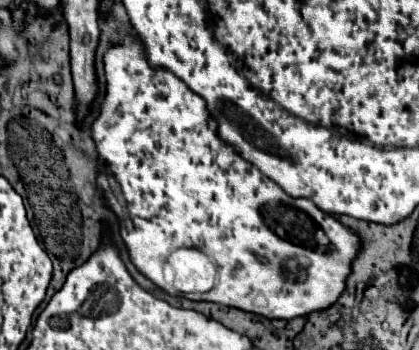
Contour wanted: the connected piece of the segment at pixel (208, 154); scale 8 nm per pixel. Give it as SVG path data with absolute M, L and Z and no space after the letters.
M138 41L108 49L104 71L106 97L92 125L92 137L100 153L98 185L104 189L108 205L120 217L122 239L142 275L172 293L162 271L166 257L174 249L200 249L214 261L218 279L208 293L188 295L194 301L214 301L268 319L294 319L326 309L338 299L350 273L350 259L358 251L354 233L320 211L310 199L290 197L252 163L242 161L236 151L220 143L212 133L214 123L210 123L204 99L190 91L174 73L152 69Z

